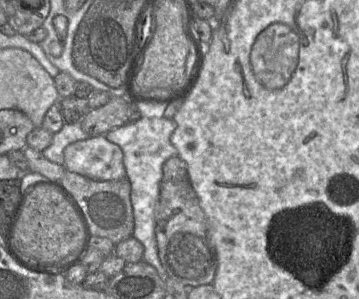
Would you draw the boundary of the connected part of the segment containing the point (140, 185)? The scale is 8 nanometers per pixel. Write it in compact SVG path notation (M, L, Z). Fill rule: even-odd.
M141 117L136 122L126 123L105 134L106 139L118 145L123 152L126 178L131 185L131 204L134 216L133 236L144 246L143 261L153 266L162 276L165 274L165 269L157 252L156 210L160 197L163 164L170 157L177 155L177 149L170 141L175 128L176 124L173 119Z

